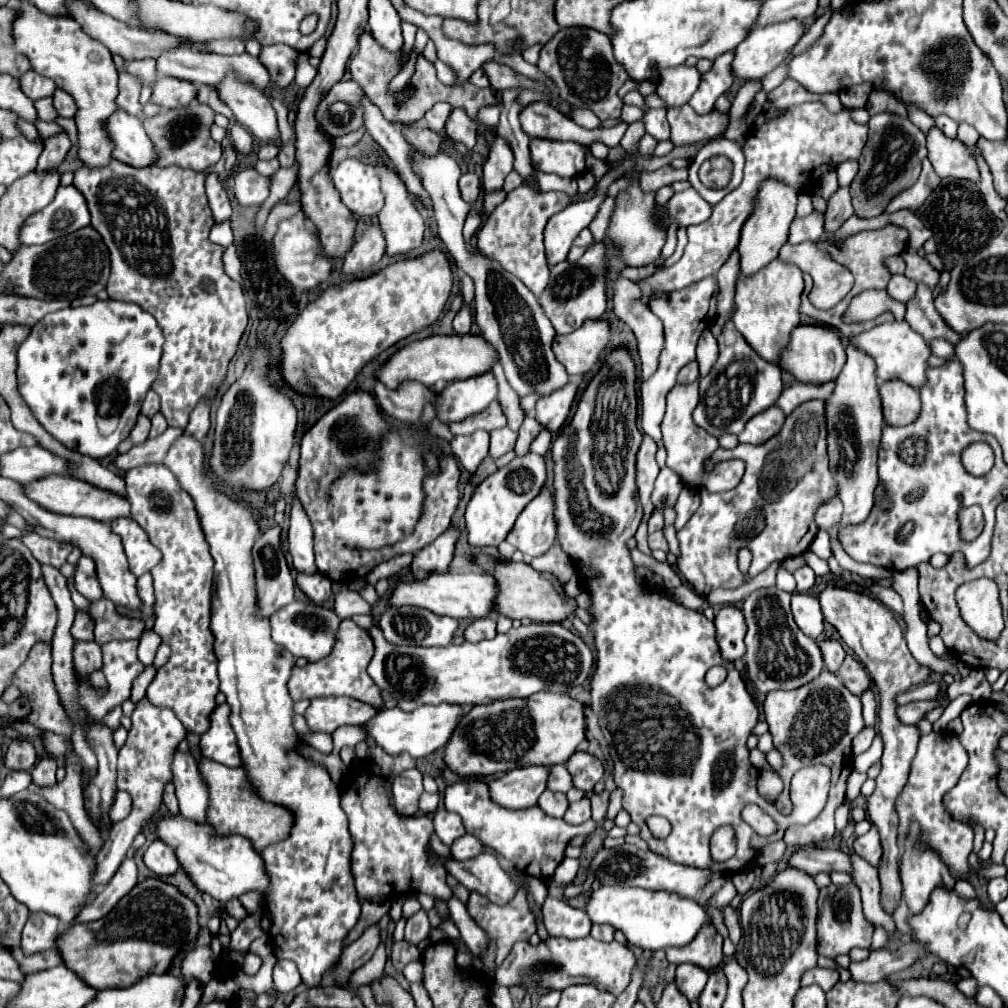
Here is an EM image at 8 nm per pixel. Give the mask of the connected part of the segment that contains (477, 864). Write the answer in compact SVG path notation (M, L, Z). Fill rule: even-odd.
M482 853L470 861L444 859L446 871L456 877L468 891L478 891L492 903L508 903L518 889L516 883L504 873L494 855Z

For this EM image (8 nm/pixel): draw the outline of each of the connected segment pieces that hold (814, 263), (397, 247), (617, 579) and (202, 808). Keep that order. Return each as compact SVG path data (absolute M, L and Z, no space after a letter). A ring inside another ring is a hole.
M786 243L780 249L778 259L796 265L804 273L812 275L812 305L820 309L830 309L840 303L854 285L854 277L850 275L850 271L846 271L846 267L842 267L840 263L834 263L828 255L822 255L822 251L814 247L814 243Z
M378 165L378 171L380 171L380 179L382 179L382 191L386 195L386 205L378 215L380 227L384 231L384 239L386 239L386 255L390 255L390 257L408 255L410 251L416 251L422 245L424 219L420 217L418 209L414 207L408 191L406 191L406 185L400 179L396 179L394 171L388 171L382 165Z
M616 349L612 353L608 353L604 357L604 363L600 367L600 371L594 375L594 379L590 381L590 385L586 387L586 391L582 393L580 397L580 403L578 403L578 409L576 409L576 415L572 417L572 421L560 431L560 435L556 437L556 441L552 443L552 459L554 459L554 499L556 499L556 519L558 519L558 543L562 545L562 549L578 561L578 569L580 573L584 575L586 579L586 585L588 585L588 591L592 595L592 607L590 607L590 613L594 615L594 623L592 623L592 629L594 629L594 643L596 643L596 669L594 669L594 675L592 675L592 711L598 715L598 723L600 723L600 729L604 733L604 739L608 743L608 749L610 749L610 757L612 757L612 763L614 763L614 781L616 781L616 787L624 791L624 799L622 799L622 805L624 809L630 813L632 821L640 827L640 837L650 845L650 849L666 859L674 859L676 863L682 863L682 865L688 865L688 867L700 867L700 869L710 869L712 873L716 871L730 871L730 873L738 873L738 871L744 871L748 869L756 855L762 851L762 847L766 845L766 839L758 837L756 831L742 819L742 809L748 805L748 803L756 803L758 805L758 791L756 791L756 781L754 777L758 775L754 765L750 763L750 755L748 755L748 747L746 747L746 741L748 737L752 735L752 729L756 727L758 719L760 719L760 713L758 713L758 707L752 699L752 695L748 693L746 689L746 683L740 675L740 671L734 667L734 663L730 661L724 661L722 655L720 655L720 649L718 649L718 641L716 641L716 627L712 621L708 621L700 611L692 611L692 609L686 609L684 605L678 605L674 603L664 591L650 591L650 589L642 589L642 585L636 583L636 577L634 577L634 563L630 559L630 551L626 549L626 541L630 537L634 537L636 529L638 529L638 523L640 523L640 517L642 517L642 509L640 509L640 503L638 503L638 493L634 489L634 459L636 459L636 451L642 443L642 431L636 427L636 415L638 415L638 403L636 403L636 373L634 373L634 361L630 359L628 351L624 349ZM712 665L724 665L728 669L728 677L724 683L720 683L718 687L708 687L706 681L704 681L704 675L706 671L712 667ZM650 815L662 815L670 821L672 825L672 833L666 837L666 839L656 839L652 837L648 825L646 825L646 819ZM724 825L730 825L736 833L736 855L724 863L714 863L712 857L710 857L710 837L714 835L716 829L724 827Z
M176 751L174 755L174 787L180 803L180 815L198 825L208 825L208 785L198 769L198 763L190 753Z

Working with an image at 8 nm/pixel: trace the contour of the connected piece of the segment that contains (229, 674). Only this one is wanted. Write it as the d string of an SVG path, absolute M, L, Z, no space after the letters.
M182 435L170 447L164 465L192 495L210 553L216 561L216 597L212 599L210 629L216 639L214 651L218 657L220 691L232 707L230 723L244 767L262 799L286 805L296 815L290 837L260 853L270 875L266 911L270 913L272 927L268 937L274 955L294 961L302 981L308 987L316 987L324 971L338 961L342 939L358 923L360 899L350 873L352 839L348 819L340 807L338 787L332 783L328 771L300 759L294 749L290 751L296 743L296 733L292 731L294 703L286 683L294 667L294 657L272 641L268 619L254 619L252 545L260 533L254 515L250 509L216 491L214 479L204 473L202 443L194 437Z

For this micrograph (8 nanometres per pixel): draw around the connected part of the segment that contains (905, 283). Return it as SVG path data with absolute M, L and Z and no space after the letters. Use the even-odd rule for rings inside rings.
M892 275L890 283L888 283L888 295L900 303L906 303L908 299L914 297L916 291L916 283L912 279L908 279L906 275Z

